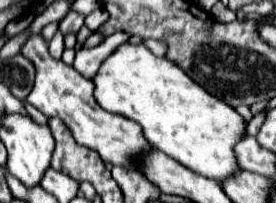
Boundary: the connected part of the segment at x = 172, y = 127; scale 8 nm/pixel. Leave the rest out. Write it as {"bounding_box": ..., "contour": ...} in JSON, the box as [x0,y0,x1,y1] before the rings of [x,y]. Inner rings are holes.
{"bounding_box":[93,44,247,182],"contour":[[[121,44],[101,64],[93,82],[95,98],[105,110],[137,122],[143,136],[157,150],[185,168],[215,182],[223,182],[241,172],[233,148],[247,136],[247,122],[235,108],[195,84],[177,64],[153,56],[141,44]]]}

